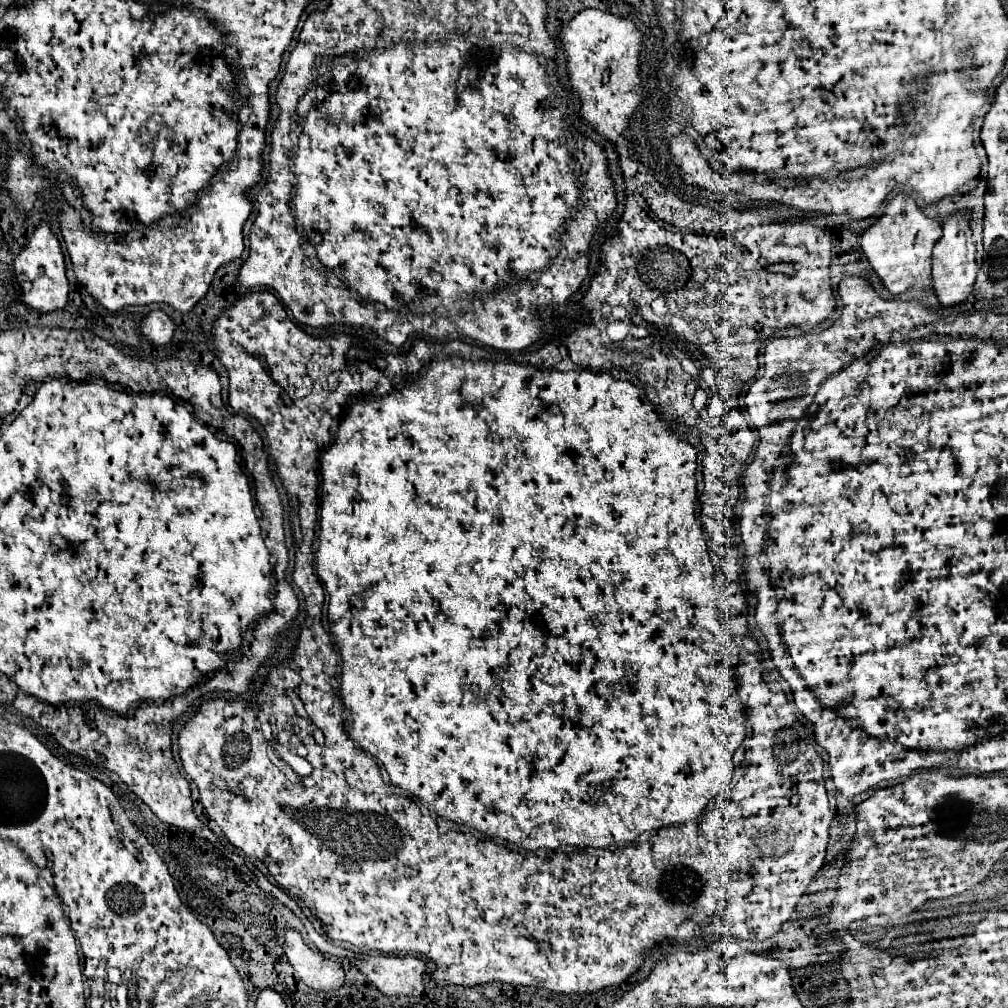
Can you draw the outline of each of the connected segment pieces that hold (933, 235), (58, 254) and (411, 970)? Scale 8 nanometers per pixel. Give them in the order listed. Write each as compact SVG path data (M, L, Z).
M909 193L895 195L881 217L861 233L861 249L871 267L881 277L891 295L899 295L909 287L931 287L931 251L941 237L941 225L927 217Z
M43 219L35 227L33 235L27 239L25 247L17 255L15 273L17 273L21 291L23 291L23 303L27 303L29 307L33 307L41 313L49 313L49 311L65 307L67 293L69 293L69 281L65 275L65 259L63 259L61 245L59 245L55 233L51 231L51 225L47 219Z
M357 955L353 961L385 995L419 995L425 989L427 963L419 957Z

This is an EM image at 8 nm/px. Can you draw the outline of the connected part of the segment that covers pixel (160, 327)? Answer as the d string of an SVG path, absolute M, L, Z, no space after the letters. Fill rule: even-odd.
M153 309L141 327L143 335L147 339L151 339L155 345L165 345L171 341L173 333L175 333L175 323L169 319L169 315L161 309Z

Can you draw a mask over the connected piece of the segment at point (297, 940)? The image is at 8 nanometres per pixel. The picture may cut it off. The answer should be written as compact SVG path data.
M289 929L285 933L285 955L293 965L295 973L301 977L305 985L315 991L333 991L343 985L345 971L341 963L319 955L317 951L309 949L309 945L301 939L301 933Z

